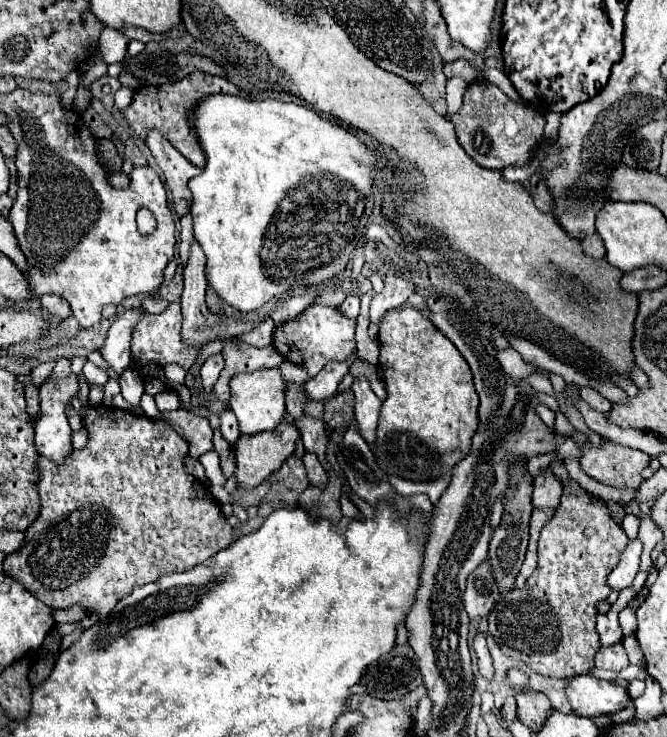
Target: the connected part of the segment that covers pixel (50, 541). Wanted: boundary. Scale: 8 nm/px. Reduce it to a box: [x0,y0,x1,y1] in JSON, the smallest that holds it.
[4,395,234,619]

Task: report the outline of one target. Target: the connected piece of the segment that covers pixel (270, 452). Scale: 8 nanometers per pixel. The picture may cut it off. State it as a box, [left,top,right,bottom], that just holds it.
[234,421,300,489]

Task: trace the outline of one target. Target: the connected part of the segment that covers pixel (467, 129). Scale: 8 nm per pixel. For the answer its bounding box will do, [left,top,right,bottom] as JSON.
[448,79,544,169]

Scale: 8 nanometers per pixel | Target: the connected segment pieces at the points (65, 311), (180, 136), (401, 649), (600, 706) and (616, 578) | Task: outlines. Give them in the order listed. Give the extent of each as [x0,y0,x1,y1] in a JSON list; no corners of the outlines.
[[40,295,70,319],[122,73,240,167],[360,645,422,699],[566,675,630,717],[608,537,642,591]]

